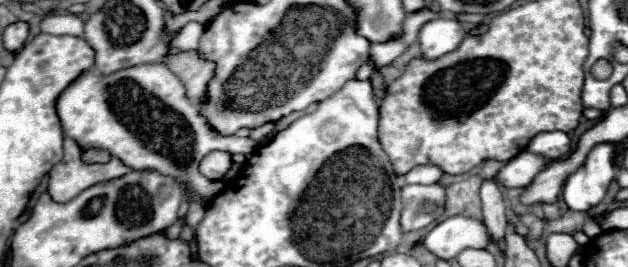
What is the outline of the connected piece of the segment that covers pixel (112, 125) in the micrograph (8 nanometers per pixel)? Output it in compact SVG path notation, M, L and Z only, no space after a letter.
M164 61L120 69L110 75L92 67L60 93L56 111L64 133L78 145L106 149L132 169L154 169L178 179L182 185L188 183L202 201L210 201L220 193L224 183L204 179L196 171L198 161L214 149L226 153L252 153L258 145L252 139L236 135L216 135L198 113L198 105L188 99L182 81Z

